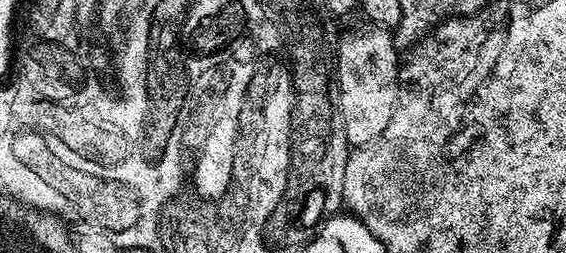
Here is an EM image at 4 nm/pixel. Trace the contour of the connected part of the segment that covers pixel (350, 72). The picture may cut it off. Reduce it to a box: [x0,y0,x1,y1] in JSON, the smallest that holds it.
[336,27,400,146]

